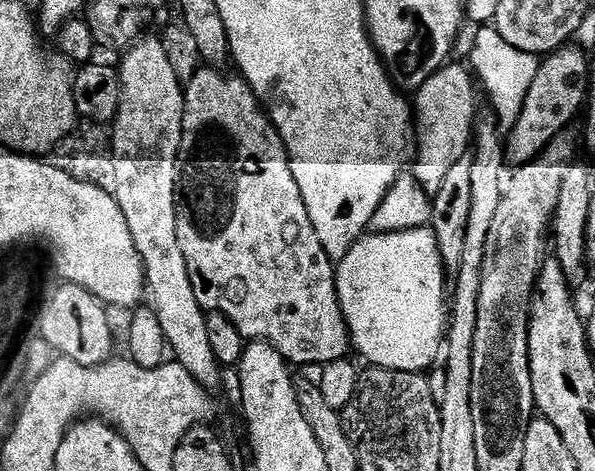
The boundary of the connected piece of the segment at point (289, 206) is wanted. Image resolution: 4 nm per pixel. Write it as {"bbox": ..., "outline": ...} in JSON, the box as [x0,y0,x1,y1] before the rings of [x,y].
{"bbox":[177,65,351,365],"outline":[[[213,65],[202,66],[202,71],[197,71],[190,77],[189,83],[184,84],[183,94],[185,104],[183,105],[183,125],[181,126],[181,153],[177,165],[177,228],[179,229],[179,245],[183,248],[183,257],[187,257],[187,273],[191,273],[191,285],[195,289],[195,301],[199,301],[199,305],[206,313],[214,315],[222,315],[229,319],[239,334],[242,335],[245,341],[261,341],[270,343],[271,346],[284,357],[285,362],[290,365],[296,363],[317,363],[324,365],[329,362],[339,361],[346,358],[351,351],[351,340],[349,337],[349,326],[345,324],[345,318],[341,312],[341,302],[337,296],[337,277],[335,274],[334,260],[329,258],[327,249],[323,249],[323,241],[319,241],[319,233],[315,233],[315,225],[311,225],[311,217],[307,213],[307,205],[303,201],[303,197],[299,193],[299,185],[295,181],[295,177],[291,173],[291,165],[289,164],[289,154],[285,152],[285,142],[281,140],[281,134],[273,128],[273,122],[270,121],[264,107],[257,99],[257,94],[249,87],[246,79],[242,79],[240,74],[232,73],[233,75],[224,75],[221,69]]]}

